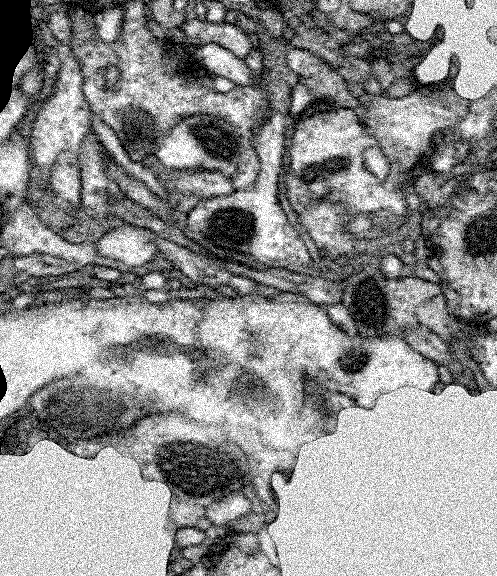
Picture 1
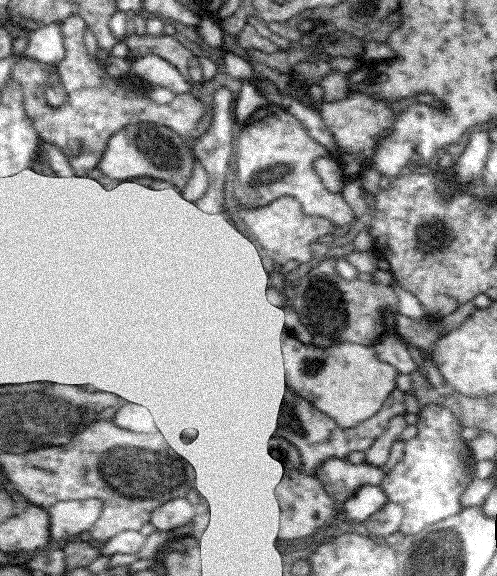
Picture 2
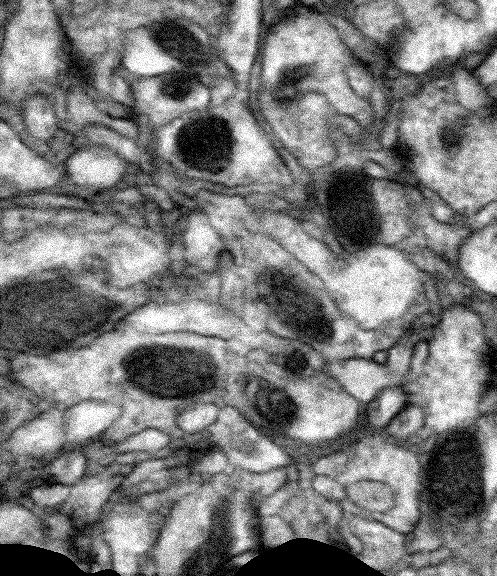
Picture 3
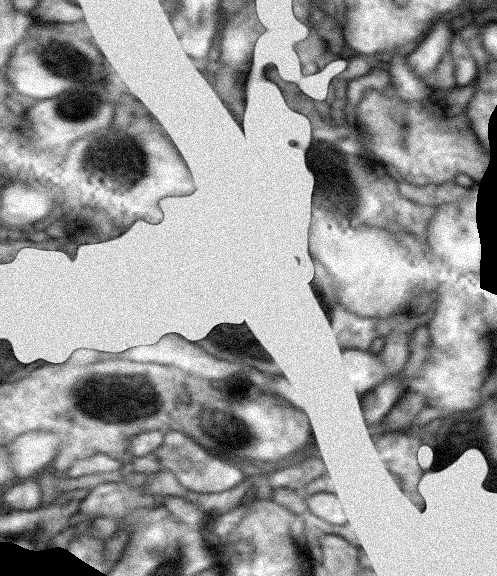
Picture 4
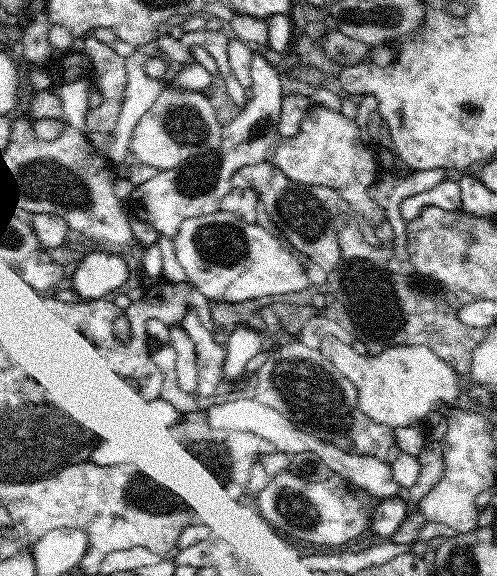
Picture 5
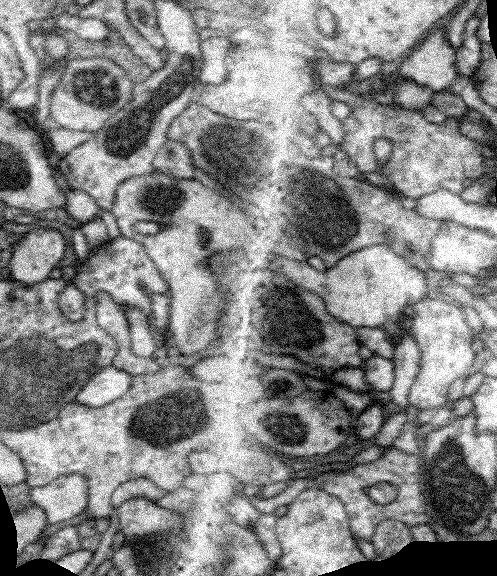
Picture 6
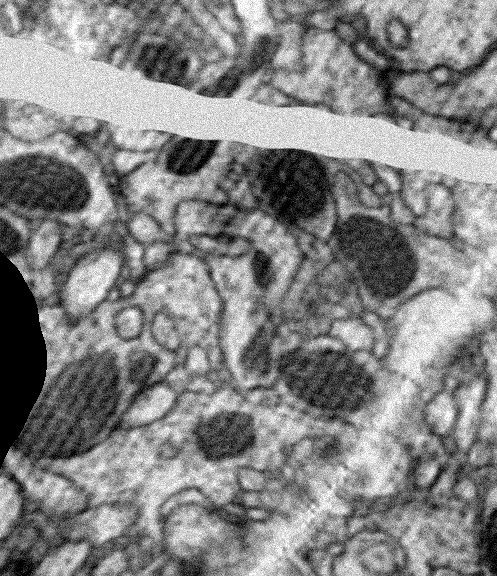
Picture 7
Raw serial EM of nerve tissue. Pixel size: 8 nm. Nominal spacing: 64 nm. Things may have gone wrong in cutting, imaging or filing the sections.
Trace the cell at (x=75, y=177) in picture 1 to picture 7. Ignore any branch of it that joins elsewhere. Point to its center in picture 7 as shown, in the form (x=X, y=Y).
(x=44, y=245)

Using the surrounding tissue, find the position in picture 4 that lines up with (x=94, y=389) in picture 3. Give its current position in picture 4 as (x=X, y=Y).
(x=41, y=418)

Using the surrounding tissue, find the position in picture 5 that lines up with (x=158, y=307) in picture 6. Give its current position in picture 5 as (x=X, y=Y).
(x=209, y=348)

